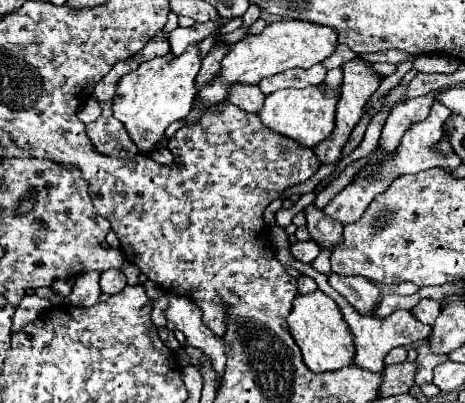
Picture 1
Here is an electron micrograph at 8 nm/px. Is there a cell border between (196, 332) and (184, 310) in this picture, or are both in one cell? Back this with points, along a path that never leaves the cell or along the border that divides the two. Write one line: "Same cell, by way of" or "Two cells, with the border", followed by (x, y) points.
Same cell, by way of (189, 322)

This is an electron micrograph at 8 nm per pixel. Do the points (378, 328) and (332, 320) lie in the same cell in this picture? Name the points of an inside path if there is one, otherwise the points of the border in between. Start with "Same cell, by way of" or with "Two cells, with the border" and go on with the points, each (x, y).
Two cells, with the border (318, 290), (323, 291), (339, 305), (349, 330), (352, 331), (356, 348), (354, 365)

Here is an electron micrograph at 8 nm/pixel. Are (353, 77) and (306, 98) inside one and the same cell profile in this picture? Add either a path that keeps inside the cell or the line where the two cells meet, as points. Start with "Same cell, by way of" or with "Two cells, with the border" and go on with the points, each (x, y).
Two cells, with the border (313, 148), (316, 148), (322, 141), (324, 141), (324, 139), (327, 139), (334, 130), (335, 112), (343, 83), (342, 68)

